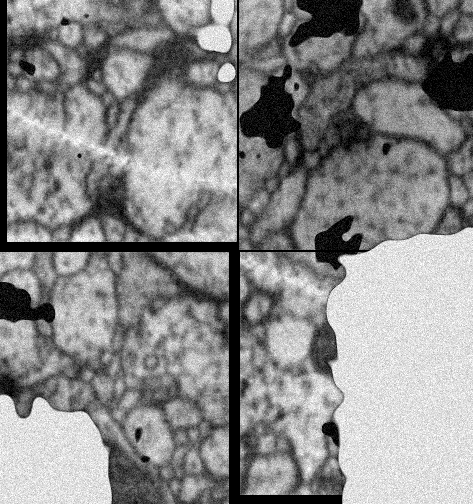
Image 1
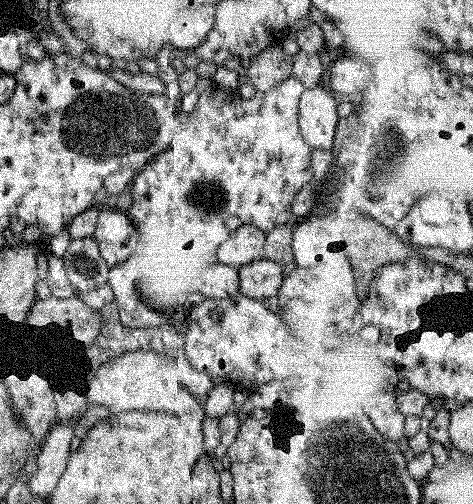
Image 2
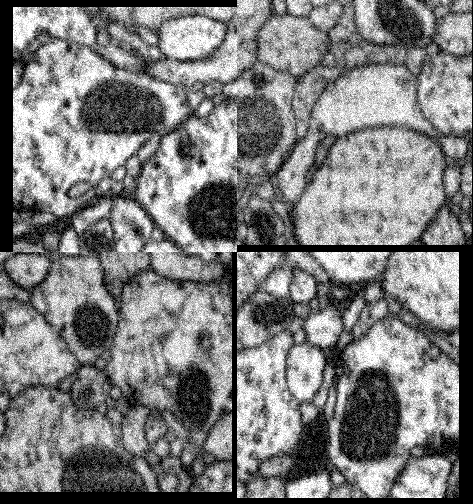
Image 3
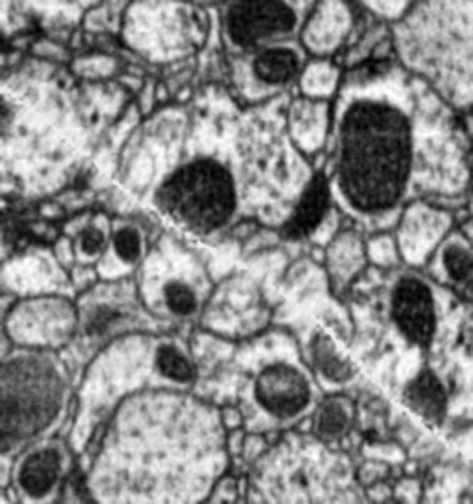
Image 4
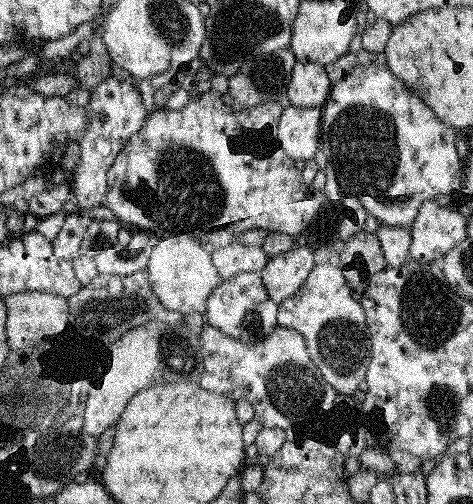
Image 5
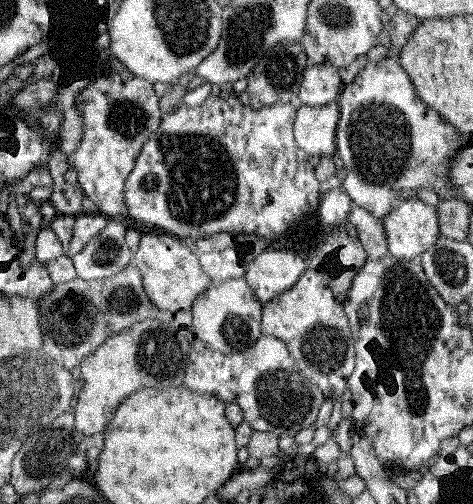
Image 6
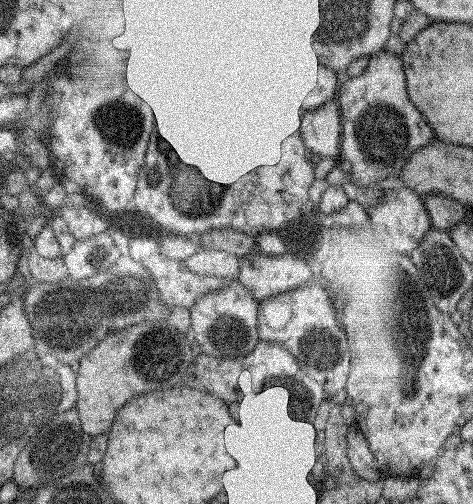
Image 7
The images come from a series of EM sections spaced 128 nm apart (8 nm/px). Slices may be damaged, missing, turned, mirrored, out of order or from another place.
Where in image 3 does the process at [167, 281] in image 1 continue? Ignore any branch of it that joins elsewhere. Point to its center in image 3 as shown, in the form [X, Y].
[121, 253]

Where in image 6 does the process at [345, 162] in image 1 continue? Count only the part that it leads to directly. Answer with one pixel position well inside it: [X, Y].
[169, 450]

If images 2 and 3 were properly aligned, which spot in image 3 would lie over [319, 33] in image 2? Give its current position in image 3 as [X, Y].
[308, 285]

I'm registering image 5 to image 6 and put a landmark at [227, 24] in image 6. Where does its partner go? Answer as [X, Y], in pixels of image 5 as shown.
[212, 26]

